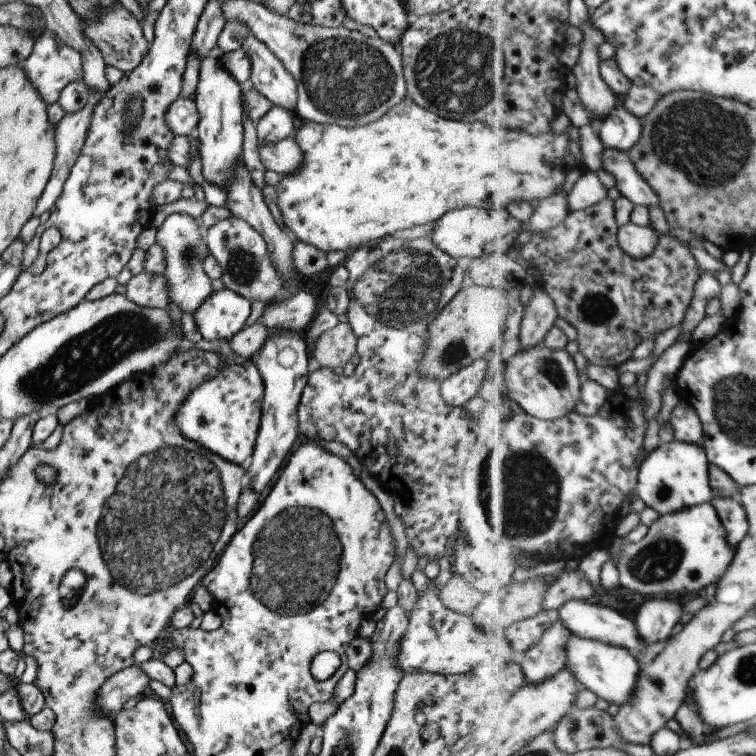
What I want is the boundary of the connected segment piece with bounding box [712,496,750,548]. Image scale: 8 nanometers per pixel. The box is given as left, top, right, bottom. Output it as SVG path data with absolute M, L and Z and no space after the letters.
M732 496L730 498L715 497L712 504L717 505L718 512L721 513L730 542L738 548L750 532L750 520L746 507L734 500Z

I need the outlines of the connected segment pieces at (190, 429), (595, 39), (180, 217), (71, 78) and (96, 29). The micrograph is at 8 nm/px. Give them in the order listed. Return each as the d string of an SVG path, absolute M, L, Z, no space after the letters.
M253 358L240 366L236 363L226 366L218 376L206 380L202 386L190 392L180 404L174 424L182 436L194 440L206 450L221 456L224 460L241 465L252 456L258 429L262 418L262 397L264 385Z
M594 8L589 10L589 18L586 20L580 30L584 32L584 42L581 45L581 55L578 58L576 65L572 68L572 71L576 77L576 91L580 92L582 100L584 100L584 106L594 114L594 124L596 127L594 131L599 134L602 124L605 120L616 110L620 98L618 94L612 90L612 85L608 84L604 80L604 75L601 71L601 58L600 58L600 45L607 41L606 35L596 24L594 24Z
M172 213L157 228L156 241L164 248L164 272L166 288L168 288L168 300L172 306L178 306L184 314L196 314L198 308L210 298L214 288L211 280L204 272L202 262L208 256L208 247L204 239L204 229L199 219L187 213Z
M46 31L35 39L32 54L19 67L24 70L28 80L34 84L34 88L38 90L38 94L48 105L56 102L62 96L62 90L68 84L72 84L76 80L82 81L84 78L82 56L74 48L60 44L60 40L51 31Z
M122 3L116 4L110 10L100 10L96 22L88 22L84 25L84 34L94 42L94 46L100 50L108 66L115 66L124 73L134 70L148 54L148 42L144 38L140 22L122 6Z

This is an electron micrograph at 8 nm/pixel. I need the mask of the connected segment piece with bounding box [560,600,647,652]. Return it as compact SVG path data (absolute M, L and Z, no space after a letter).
M572 600L560 608L562 622L574 634L599 640L637 652L647 647L636 621L620 614L614 608L588 604L586 600Z

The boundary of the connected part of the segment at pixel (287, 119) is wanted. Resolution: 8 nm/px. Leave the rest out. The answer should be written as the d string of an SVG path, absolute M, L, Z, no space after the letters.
M274 106L268 110L268 114L258 121L256 126L257 143L274 144L279 140L285 138L292 138L295 136L298 118L294 113L288 112L282 106Z

